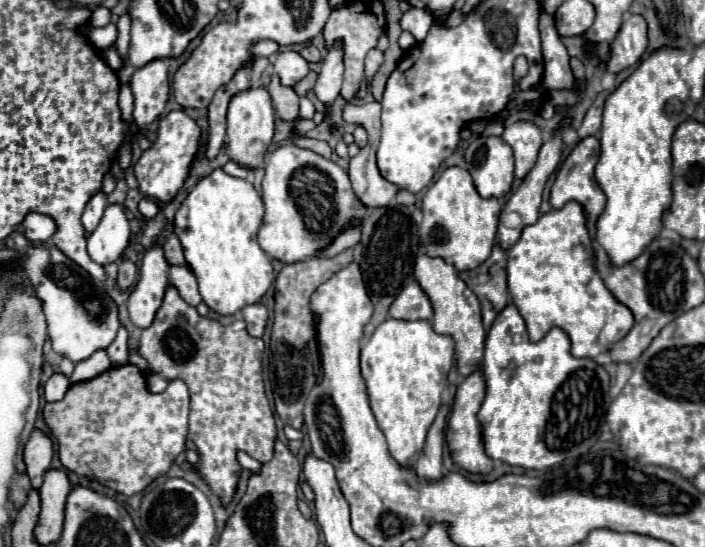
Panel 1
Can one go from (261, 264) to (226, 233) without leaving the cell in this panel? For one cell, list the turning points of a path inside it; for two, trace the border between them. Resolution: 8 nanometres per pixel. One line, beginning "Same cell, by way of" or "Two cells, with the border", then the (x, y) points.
Same cell, by way of (234, 266)

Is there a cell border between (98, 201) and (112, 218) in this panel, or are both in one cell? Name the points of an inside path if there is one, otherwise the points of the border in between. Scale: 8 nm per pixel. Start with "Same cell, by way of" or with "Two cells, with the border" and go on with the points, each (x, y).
Two cells, with the border (88, 236), (97, 228), (97, 225), (99, 225), (99, 223), (101, 222), (103, 213), (105, 212), (105, 207), (108, 205)

